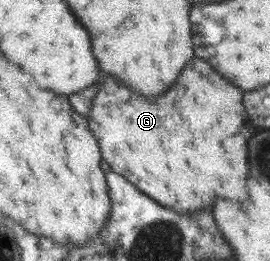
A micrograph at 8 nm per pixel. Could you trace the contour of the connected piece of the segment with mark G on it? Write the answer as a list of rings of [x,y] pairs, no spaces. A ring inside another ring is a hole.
[[[194,59],[194,65],[186,65],[168,93],[160,95],[156,101],[146,101],[140,95],[136,97],[136,93],[116,85],[110,77],[96,77],[92,85],[96,89],[85,116],[87,128],[96,138],[101,159],[113,173],[124,177],[142,194],[176,214],[194,216],[200,209],[211,209],[216,197],[232,203],[247,202],[246,141],[252,135],[252,127],[248,127],[248,114],[240,105],[242,93],[214,73],[204,61]]]

